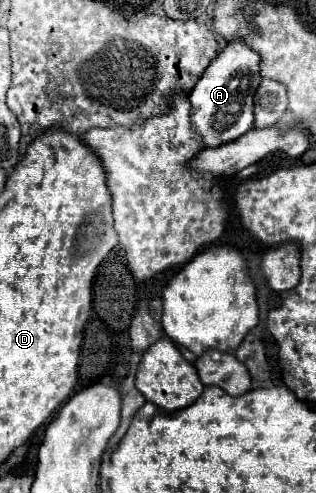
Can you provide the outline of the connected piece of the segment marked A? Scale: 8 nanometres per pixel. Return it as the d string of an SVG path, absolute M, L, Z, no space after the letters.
M240 35L232 37L228 45L210 61L200 81L190 93L192 101L192 129L202 137L206 147L220 147L238 139L254 125L254 93L262 81L260 55L244 45Z

